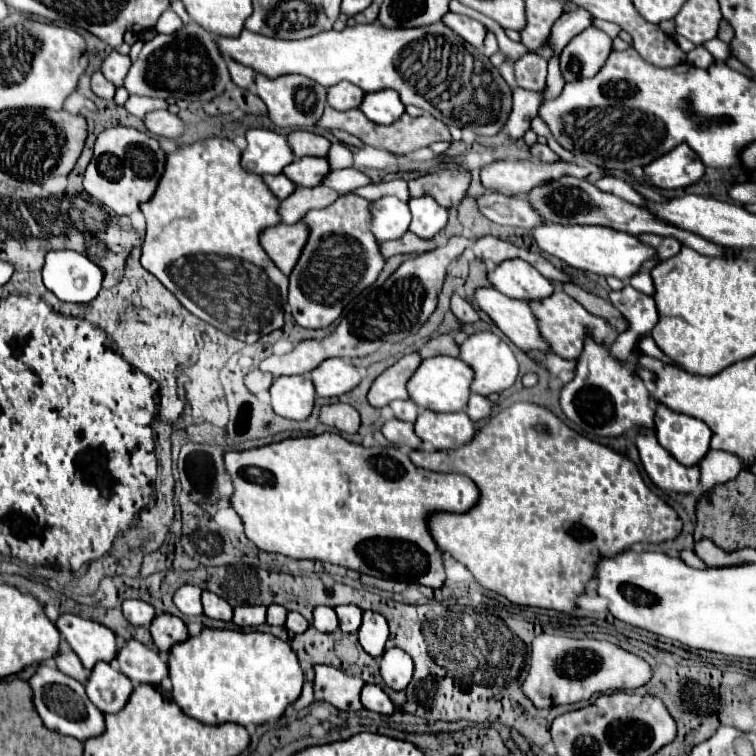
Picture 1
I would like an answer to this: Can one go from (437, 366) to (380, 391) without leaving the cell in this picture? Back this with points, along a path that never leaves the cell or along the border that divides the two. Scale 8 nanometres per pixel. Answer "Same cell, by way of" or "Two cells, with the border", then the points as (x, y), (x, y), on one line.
Two cells, with the border (409, 400), (406, 383), (423, 360)

